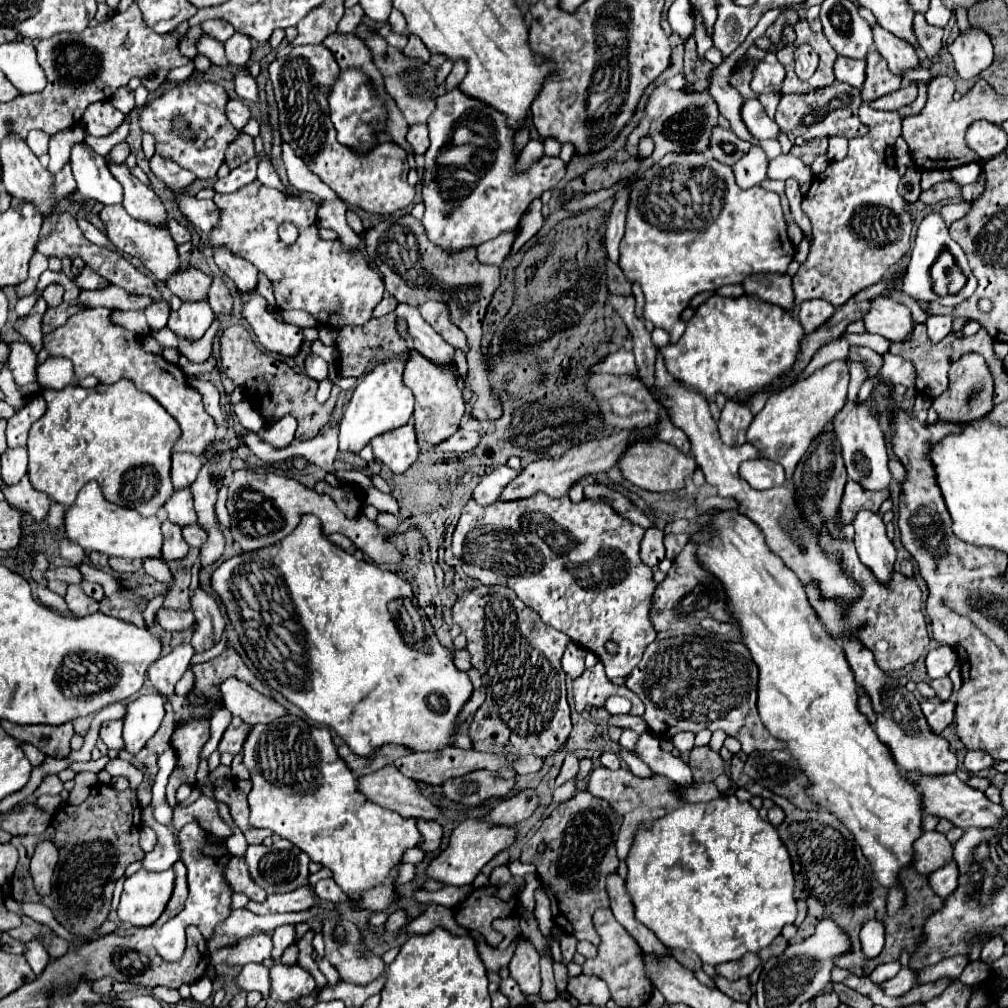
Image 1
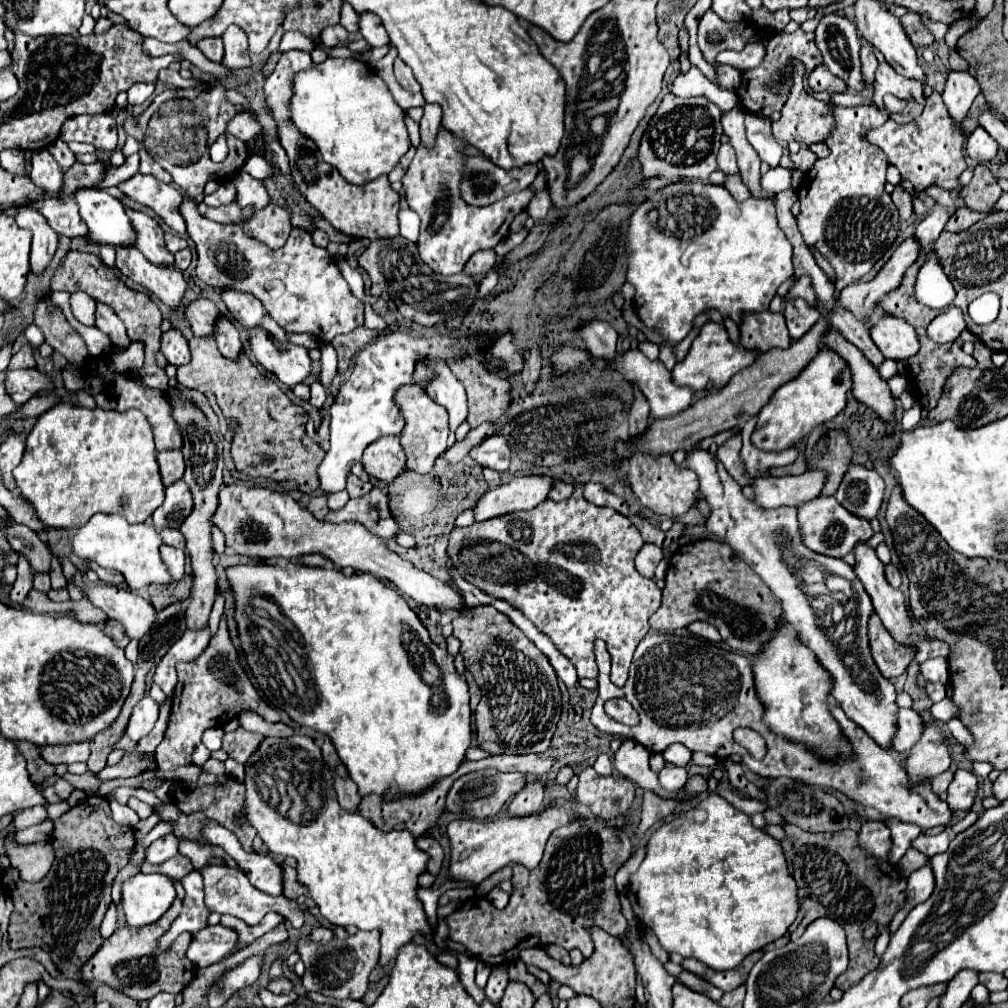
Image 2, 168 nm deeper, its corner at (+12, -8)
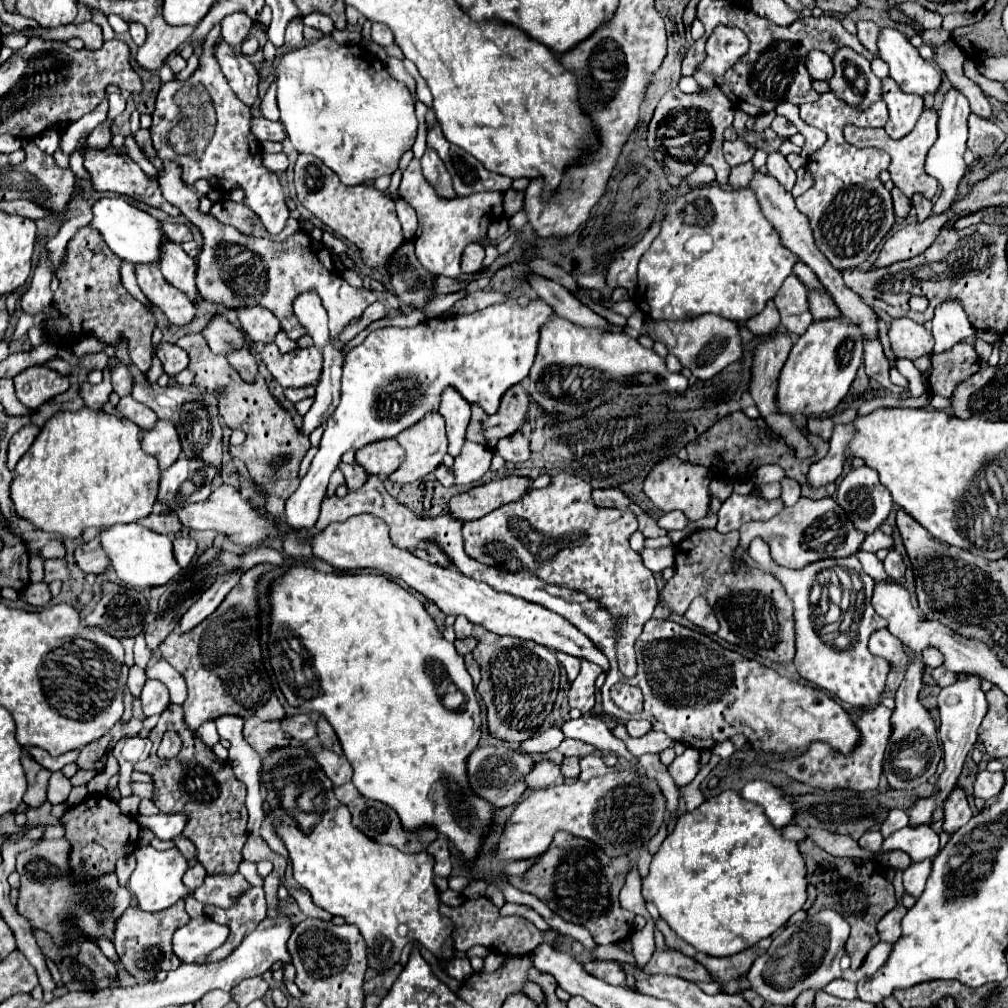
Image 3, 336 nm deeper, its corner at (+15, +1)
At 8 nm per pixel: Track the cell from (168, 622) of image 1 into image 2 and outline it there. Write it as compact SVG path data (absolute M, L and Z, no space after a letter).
M90 586L88 598L94 606L106 612L108 618L118 620L130 638L142 638L156 620L156 610L140 594L116 586Z

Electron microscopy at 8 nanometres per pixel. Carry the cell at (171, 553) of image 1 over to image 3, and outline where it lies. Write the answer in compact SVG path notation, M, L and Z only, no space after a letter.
M175 537L173 539L175 545L175 559L181 567L187 567L197 551L197 541L191 537Z

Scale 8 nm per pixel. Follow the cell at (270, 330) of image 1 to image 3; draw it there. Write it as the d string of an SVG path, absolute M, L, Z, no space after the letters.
M265 345L261 351L261 361L267 365L269 373L281 387L311 387L319 383L323 357L317 347L295 349L281 355L277 345Z

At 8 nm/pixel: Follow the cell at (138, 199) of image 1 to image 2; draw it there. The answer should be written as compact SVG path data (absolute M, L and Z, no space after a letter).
M126 206L126 214L130 218L132 228L136 230L136 246L138 246L138 250L150 262L174 266L174 256L164 246L164 232L158 226L158 222L154 218L150 218L148 214L132 210L128 206Z

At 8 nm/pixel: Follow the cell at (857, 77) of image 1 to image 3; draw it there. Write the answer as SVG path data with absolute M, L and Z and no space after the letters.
M809 51L807 53L807 71L811 75L811 79L819 79L819 81L829 81L833 77L833 63L831 63L831 57L823 51Z

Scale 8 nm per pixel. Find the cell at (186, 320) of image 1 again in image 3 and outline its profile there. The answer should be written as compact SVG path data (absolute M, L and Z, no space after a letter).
M161 343L157 349L157 357L163 363L163 369L169 377L175 377L177 373L187 369L187 365L189 365L187 353L181 347L171 345L171 343Z

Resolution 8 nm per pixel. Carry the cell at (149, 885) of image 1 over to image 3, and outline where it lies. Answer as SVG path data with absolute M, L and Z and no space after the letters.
M139 845L135 849L137 857L137 867L129 879L129 891L137 895L139 907L143 911L163 911L171 905L175 905L179 899L187 899L193 895L193 889L185 887L183 875L189 869L189 861L177 851L177 849L167 849L167 851L157 851L151 845Z

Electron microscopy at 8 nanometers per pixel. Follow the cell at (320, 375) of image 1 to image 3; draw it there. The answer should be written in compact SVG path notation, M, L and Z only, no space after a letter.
M309 387L309 389L285 389L283 391L285 397L291 401L291 403L297 403L301 399L307 399L307 397L313 397L315 395L315 389Z

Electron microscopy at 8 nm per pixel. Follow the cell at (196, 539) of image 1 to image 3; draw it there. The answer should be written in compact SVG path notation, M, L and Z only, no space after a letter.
M153 511L149 517L139 521L143 527L155 531L155 533L163 533L163 535L177 535L181 531L181 521L177 521L177 517L173 517L173 513L159 513Z

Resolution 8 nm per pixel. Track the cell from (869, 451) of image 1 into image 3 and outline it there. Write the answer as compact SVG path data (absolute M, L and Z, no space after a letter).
M867 467L853 469L841 481L837 489L837 503L845 509L855 529L865 535L877 531L893 509L889 491L879 485L877 471Z

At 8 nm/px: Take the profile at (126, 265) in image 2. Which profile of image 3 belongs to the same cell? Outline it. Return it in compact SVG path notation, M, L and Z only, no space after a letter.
M139 265L137 269L137 281L147 299L159 307L171 325L187 325L195 319L195 305L181 293L179 289L173 289L161 275L159 267L153 265Z

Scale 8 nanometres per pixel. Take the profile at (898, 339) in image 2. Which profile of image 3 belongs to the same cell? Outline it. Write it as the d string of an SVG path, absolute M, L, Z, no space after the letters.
M905 317L893 319L889 329L889 339L891 339L893 353L901 359L911 359L911 361L923 355L931 355L935 343L931 331Z

